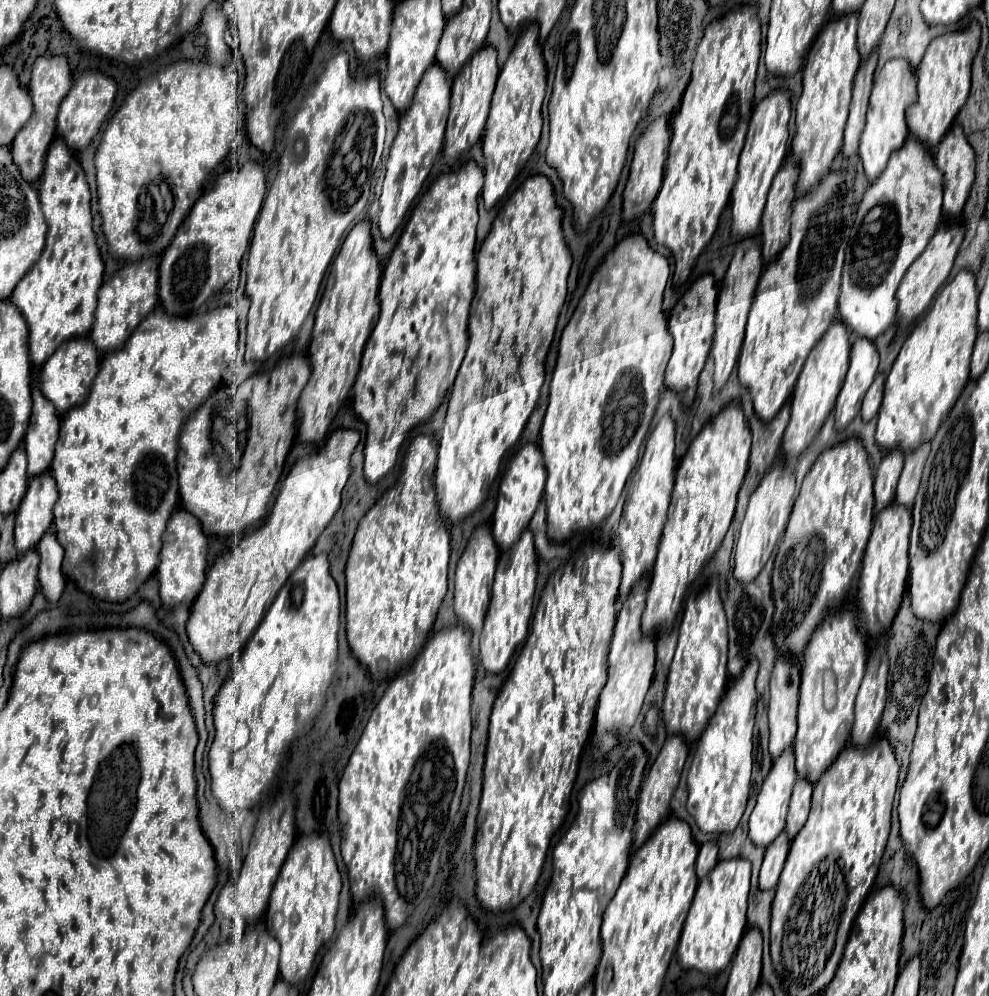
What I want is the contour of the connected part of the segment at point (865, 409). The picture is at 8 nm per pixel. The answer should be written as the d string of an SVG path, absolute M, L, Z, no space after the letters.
M878 373L876 379L874 379L874 383L870 385L868 393L864 395L862 411L860 411L860 415L862 415L864 421L870 421L878 413L878 409L882 405L882 397L884 397L884 381L886 381L886 373Z

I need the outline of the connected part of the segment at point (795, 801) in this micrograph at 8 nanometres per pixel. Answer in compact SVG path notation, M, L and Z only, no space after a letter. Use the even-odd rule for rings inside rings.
M798 777L792 789L790 809L788 809L788 819L786 819L786 833L790 839L796 837L796 833L802 829L802 825L808 819L810 797L812 797L812 783Z

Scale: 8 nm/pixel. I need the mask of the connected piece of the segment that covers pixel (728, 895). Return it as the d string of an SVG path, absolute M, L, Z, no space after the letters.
M742 857L716 863L716 867L704 879L700 879L676 951L678 963L684 969L698 969L702 973L718 973L726 969L746 929L748 891L750 861Z

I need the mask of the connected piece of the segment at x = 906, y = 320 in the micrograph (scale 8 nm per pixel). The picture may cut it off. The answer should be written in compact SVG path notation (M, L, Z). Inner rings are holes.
M944 223L936 235L930 239L928 247L924 249L924 253L912 263L912 267L906 271L898 291L896 291L896 299L898 299L898 323L900 329L908 327L920 313L924 313L924 309L930 305L932 297L936 295L938 287L948 279L950 269L954 265L954 257L962 245L964 239L964 225L962 223Z

